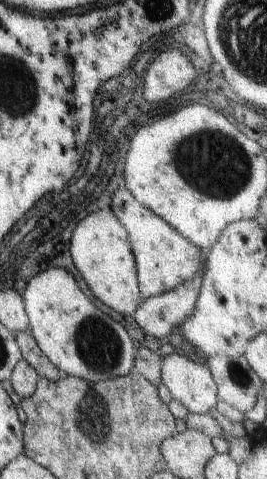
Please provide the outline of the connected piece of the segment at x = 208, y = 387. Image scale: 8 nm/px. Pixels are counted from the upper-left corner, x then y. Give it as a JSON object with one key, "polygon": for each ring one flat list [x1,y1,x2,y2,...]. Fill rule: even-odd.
{"polygon":[[177,353,163,355,160,381,171,394,171,399,183,405,188,413,205,413,217,407,213,374,202,359]]}

